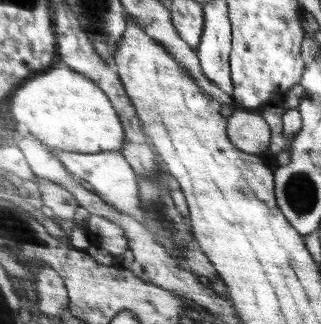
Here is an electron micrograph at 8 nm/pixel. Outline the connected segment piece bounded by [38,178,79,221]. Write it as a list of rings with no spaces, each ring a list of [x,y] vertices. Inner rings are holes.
[[[39,178],[38,189],[42,194],[43,204],[52,209],[57,221],[74,218],[79,201],[64,186]]]

